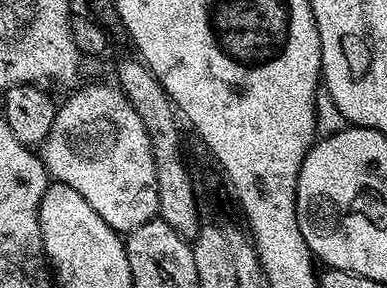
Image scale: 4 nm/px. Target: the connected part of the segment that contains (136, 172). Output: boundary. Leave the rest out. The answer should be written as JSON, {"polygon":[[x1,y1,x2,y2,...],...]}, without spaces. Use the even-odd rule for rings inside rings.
{"polygon":[[91,83,88,87,80,86,78,89,72,90,71,95,64,103,58,104,55,120,53,121,53,129,49,129,49,137,45,137,45,141,41,144,41,158,44,167,47,168,47,174,54,182,64,183,73,189,77,189,77,193,81,193,81,197,85,197,85,201,89,201,89,205,93,205,93,209,97,209,99,216,110,225,113,230,120,233,126,233,137,229,137,225,145,225,145,221,156,218,159,213,159,198,157,197,157,173,155,172,155,162,153,161,153,153,151,152,151,138,145,129,145,125,141,121,141,117,137,115,137,109,133,109,133,105,127,100,124,91,119,90,118,86,107,83]]}

